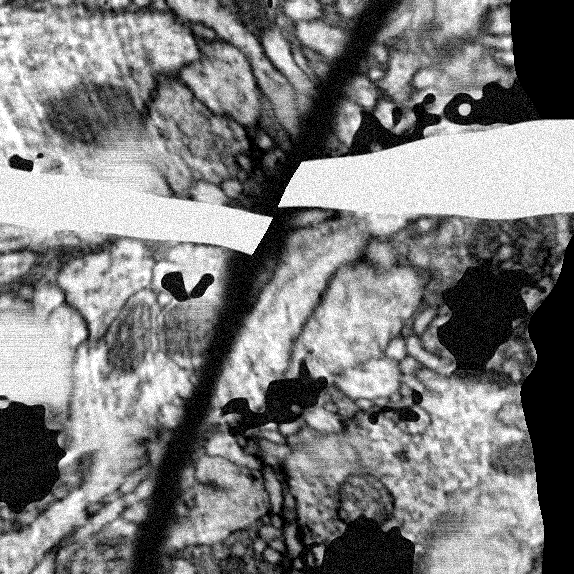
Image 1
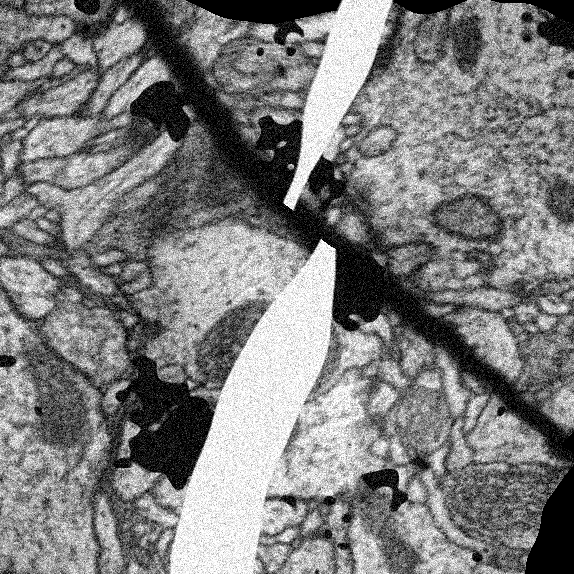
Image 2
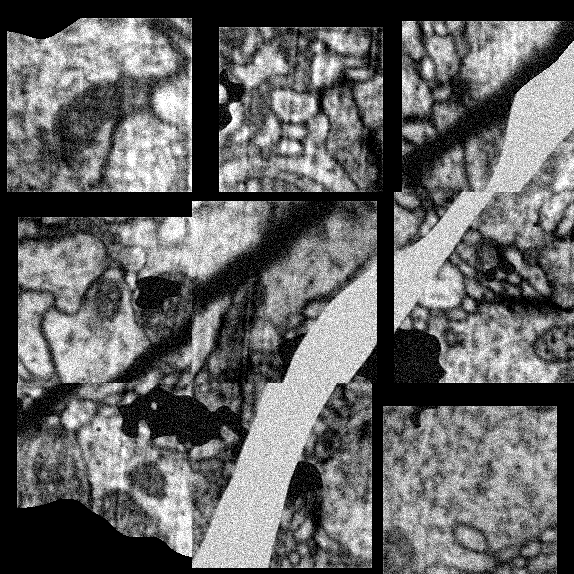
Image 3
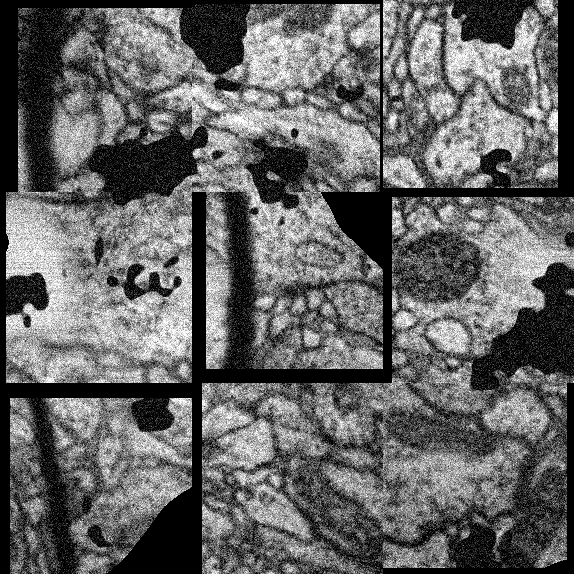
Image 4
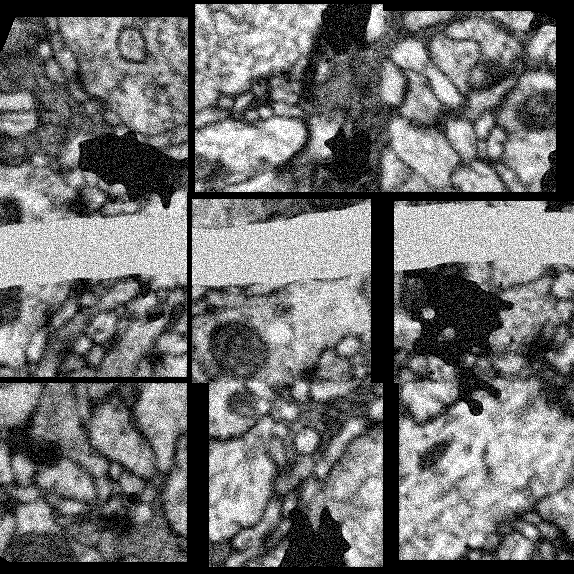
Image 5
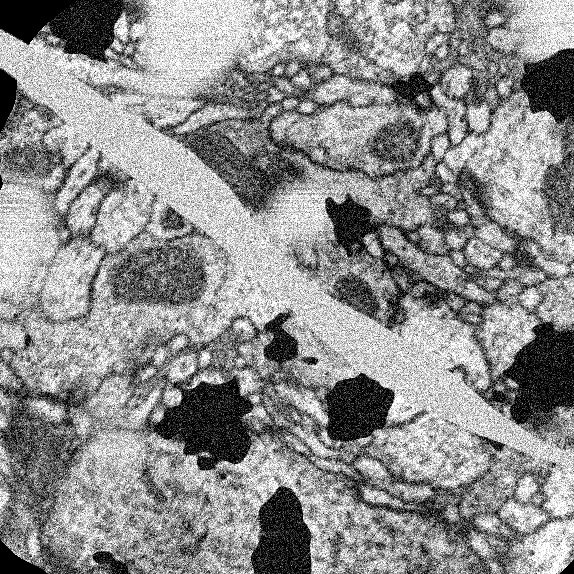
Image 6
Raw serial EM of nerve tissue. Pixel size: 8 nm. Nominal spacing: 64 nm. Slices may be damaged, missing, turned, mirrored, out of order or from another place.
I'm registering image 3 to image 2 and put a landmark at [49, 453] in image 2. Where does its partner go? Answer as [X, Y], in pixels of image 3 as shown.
[14, 144]

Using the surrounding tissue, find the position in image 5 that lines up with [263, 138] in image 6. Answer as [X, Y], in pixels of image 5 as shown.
[310, 134]

